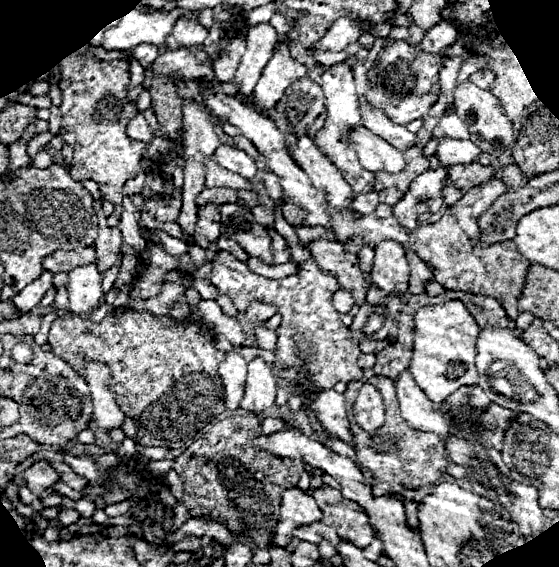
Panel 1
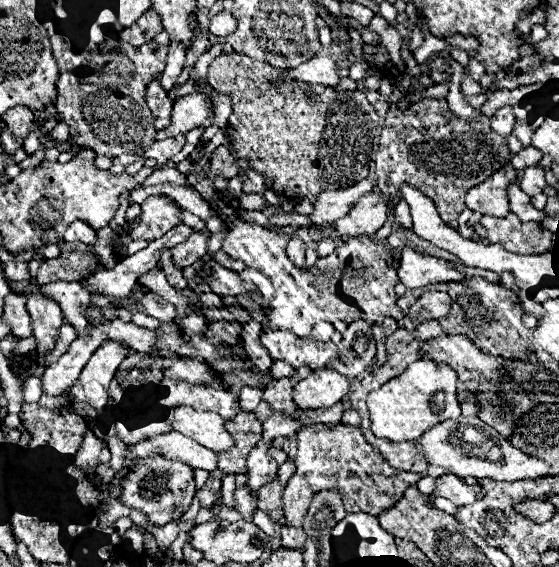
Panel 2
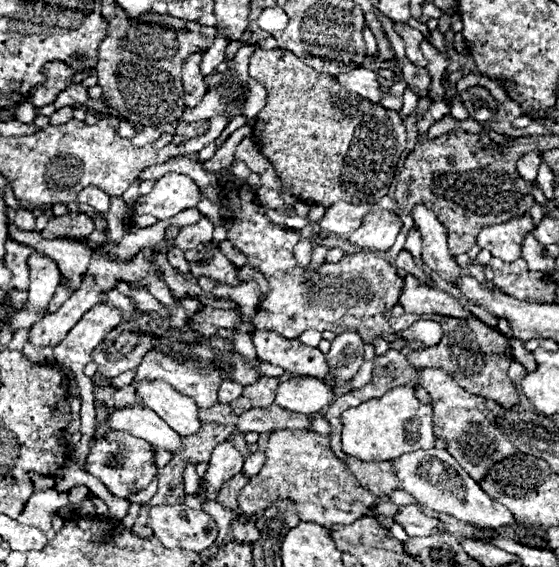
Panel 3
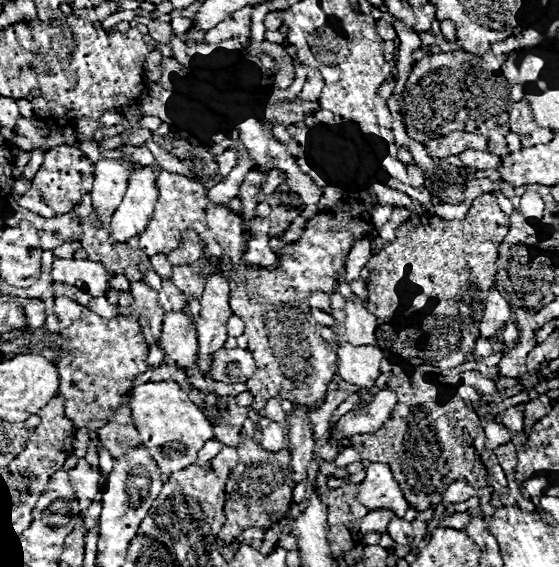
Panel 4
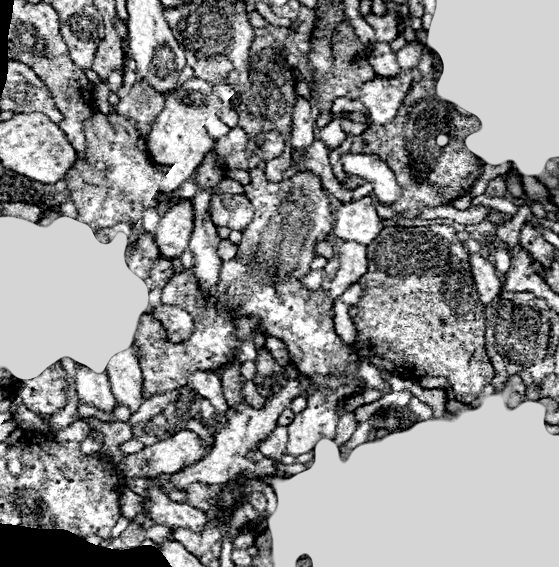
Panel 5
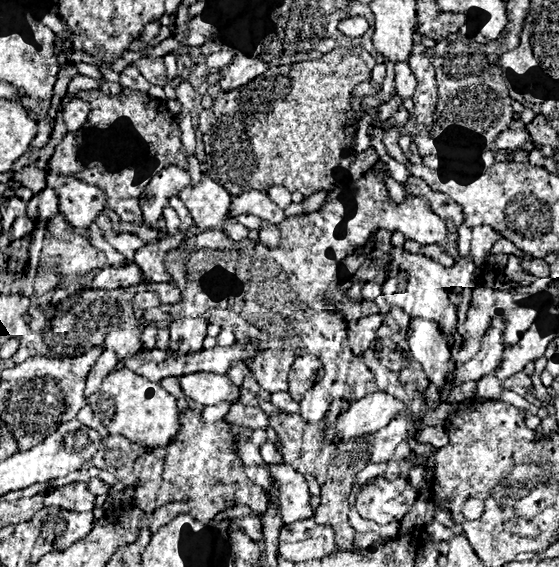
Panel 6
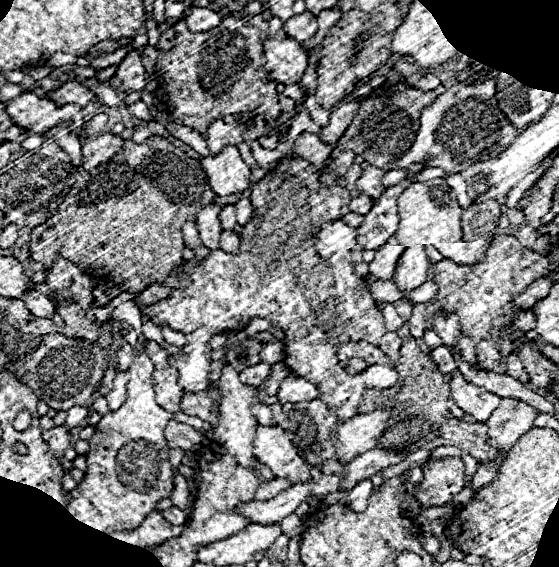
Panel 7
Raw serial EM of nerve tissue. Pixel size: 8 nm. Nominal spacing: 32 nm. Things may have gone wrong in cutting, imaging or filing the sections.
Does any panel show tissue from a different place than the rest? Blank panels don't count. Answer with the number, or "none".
none

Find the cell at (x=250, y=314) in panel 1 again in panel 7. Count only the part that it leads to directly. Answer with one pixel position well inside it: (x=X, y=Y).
(x=231, y=242)

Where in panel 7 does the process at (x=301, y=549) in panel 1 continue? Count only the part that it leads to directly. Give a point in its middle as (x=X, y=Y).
(x=282, y=0)

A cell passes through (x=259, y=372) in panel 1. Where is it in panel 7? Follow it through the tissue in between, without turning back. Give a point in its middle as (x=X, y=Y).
(x=228, y=173)

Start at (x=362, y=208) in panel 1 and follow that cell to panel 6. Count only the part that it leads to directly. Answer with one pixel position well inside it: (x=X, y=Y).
(x=280, y=400)

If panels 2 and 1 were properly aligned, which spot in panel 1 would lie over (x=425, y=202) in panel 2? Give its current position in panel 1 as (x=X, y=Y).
(x=273, y=450)

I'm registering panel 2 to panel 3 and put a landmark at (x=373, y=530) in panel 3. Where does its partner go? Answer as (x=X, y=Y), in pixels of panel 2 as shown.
(x=418, y=508)

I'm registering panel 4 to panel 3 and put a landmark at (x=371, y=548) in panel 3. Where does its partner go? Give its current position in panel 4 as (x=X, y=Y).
(x=48, y=442)

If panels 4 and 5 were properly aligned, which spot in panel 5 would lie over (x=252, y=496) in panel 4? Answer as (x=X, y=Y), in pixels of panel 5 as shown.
(x=258, y=82)

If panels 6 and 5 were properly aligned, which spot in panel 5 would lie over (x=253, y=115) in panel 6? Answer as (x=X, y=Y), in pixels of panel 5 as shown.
(x=440, y=280)

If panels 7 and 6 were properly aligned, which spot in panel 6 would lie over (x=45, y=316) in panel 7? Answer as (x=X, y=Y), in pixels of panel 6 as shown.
(x=413, y=94)

